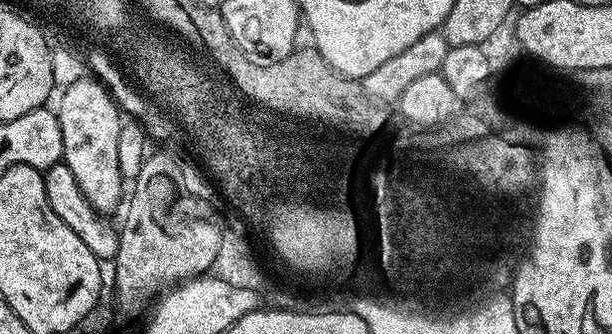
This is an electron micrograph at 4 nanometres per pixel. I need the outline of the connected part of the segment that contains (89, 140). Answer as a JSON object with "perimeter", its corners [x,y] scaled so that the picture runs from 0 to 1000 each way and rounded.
{"perimeter":[[[139,225],[95,278],[93,344],[103,428],[101,488],[119,509],[132,581],[157,617],[188,611],[201,575],[203,530],[191,485],[191,419],[204,368],[203,338],[167,243]]]}

